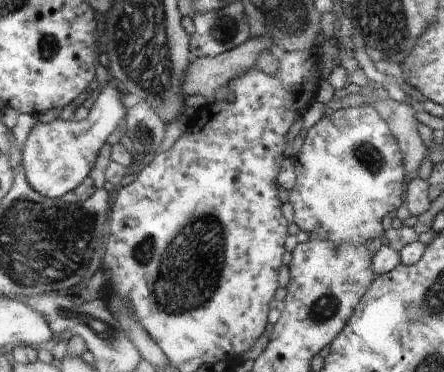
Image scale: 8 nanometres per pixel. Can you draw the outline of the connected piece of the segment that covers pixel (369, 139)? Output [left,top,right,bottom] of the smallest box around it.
[285,105,406,244]

